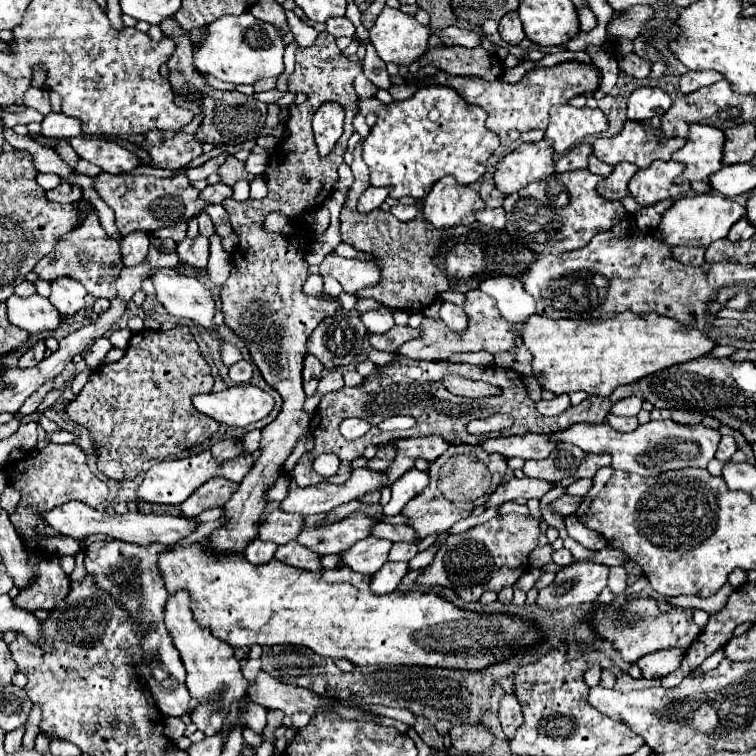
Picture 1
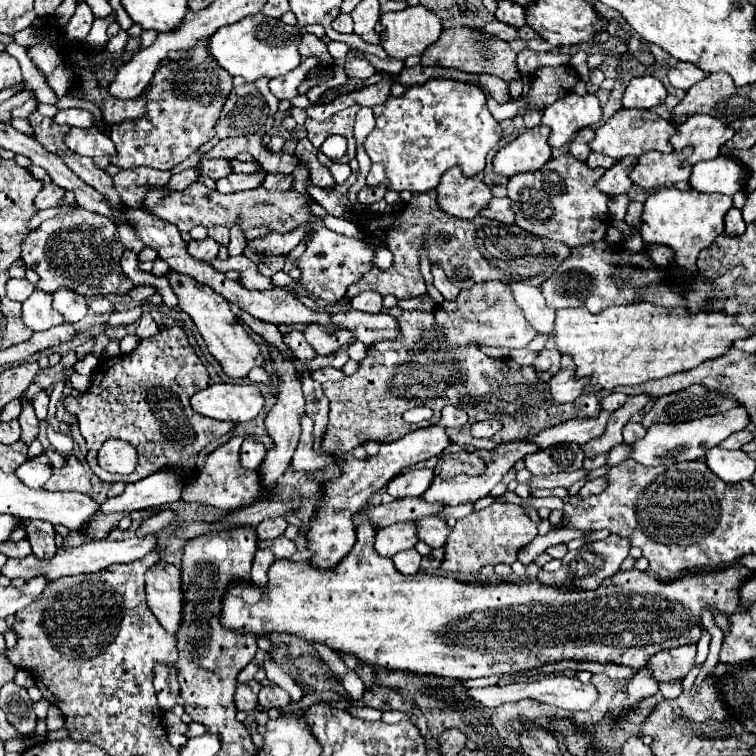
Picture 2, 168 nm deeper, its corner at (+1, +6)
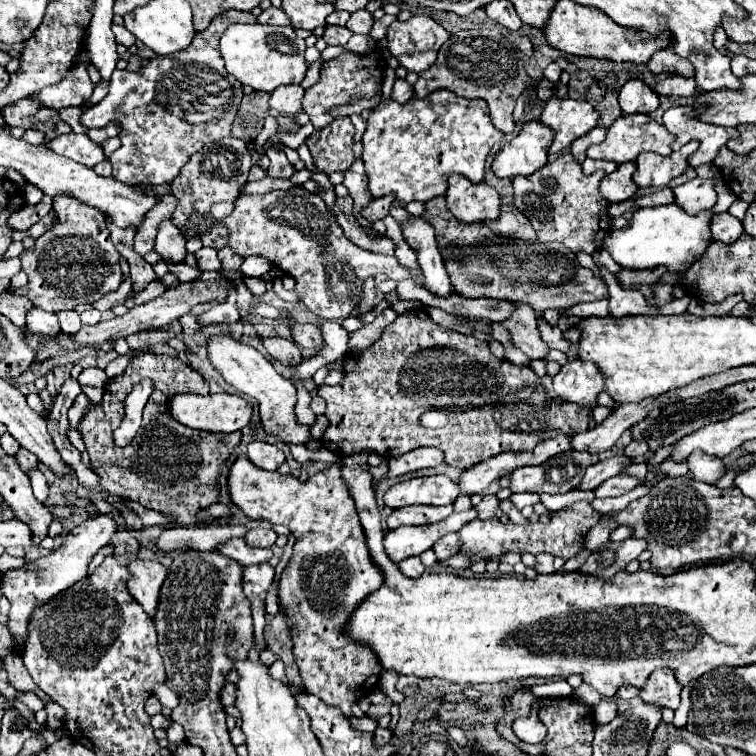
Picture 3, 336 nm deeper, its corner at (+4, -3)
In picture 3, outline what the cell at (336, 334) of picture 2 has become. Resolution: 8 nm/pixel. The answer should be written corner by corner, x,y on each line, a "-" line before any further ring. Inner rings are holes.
296,323
292,327
292,339
304,349
320,349
322,347
322,335
320,335
316,325
300,325
300,323

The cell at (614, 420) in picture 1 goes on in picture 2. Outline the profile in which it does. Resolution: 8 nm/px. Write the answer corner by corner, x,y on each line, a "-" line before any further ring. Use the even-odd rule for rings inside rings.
627,422
625,428
623,428
623,440
627,444
633,444
633,442
637,442
637,438
643,438
645,432
647,430
643,428
643,424
631,424
631,422

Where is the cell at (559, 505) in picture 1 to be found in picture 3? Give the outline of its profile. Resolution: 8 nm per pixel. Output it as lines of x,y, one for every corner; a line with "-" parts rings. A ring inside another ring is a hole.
616,475
606,479
606,483
602,483
600,487
594,489
596,497
620,497
624,493
628,493
630,489
634,489
636,485
640,485
642,481
636,477
628,477
628,475

